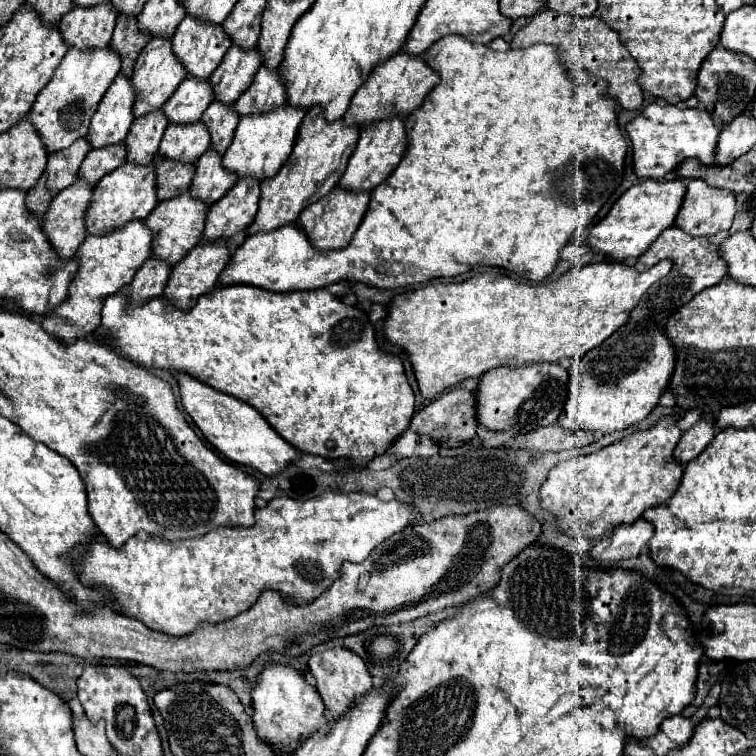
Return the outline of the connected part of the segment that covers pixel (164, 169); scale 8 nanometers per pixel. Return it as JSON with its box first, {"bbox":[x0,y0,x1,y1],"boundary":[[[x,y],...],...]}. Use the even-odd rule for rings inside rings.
{"bbox":[155,160,195,200],"boundary":[[[159,160],[155,164],[155,176],[157,176],[157,198],[161,200],[171,200],[179,194],[185,194],[191,186],[191,178],[195,174],[193,164],[183,164],[175,160]]]}

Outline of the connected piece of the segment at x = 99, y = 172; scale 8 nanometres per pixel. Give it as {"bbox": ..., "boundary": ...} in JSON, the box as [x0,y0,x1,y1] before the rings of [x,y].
{"bbox":[79,144,125,186],"boundary":[[[125,144],[91,150],[79,168],[79,178],[83,178],[89,186],[97,186],[97,182],[107,172],[113,172],[123,162],[125,162]]]}

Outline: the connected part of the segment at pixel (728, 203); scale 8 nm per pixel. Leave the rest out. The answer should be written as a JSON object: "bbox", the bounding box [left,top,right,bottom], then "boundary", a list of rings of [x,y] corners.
{"bbox":[675,180,737,236],"boundary":[[[691,180],[675,226],[689,236],[713,236],[731,228],[735,212],[737,204],[731,192],[719,192],[717,188],[707,188],[703,180]]]}

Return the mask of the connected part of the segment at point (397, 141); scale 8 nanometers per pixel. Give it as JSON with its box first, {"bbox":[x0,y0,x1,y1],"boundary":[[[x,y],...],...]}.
{"bbox":[339,116,405,192],"boundary":[[[393,116],[361,130],[361,138],[353,156],[349,158],[347,170],[343,172],[339,186],[351,192],[371,192],[379,182],[383,182],[399,164],[405,152],[405,116]]]}

